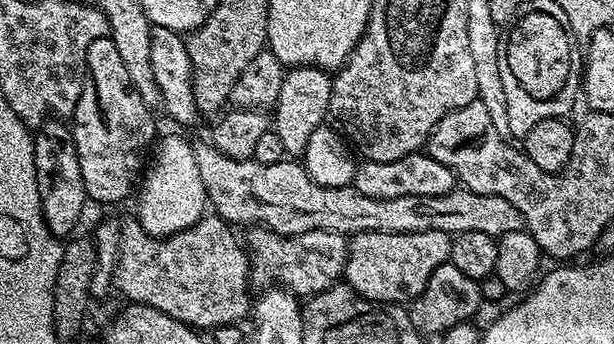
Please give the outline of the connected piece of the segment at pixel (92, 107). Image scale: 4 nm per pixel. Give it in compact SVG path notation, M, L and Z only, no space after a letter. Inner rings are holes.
M111 36L94 40L86 52L88 73L76 110L70 115L70 133L76 145L84 193L96 202L120 202L137 185L156 134L153 111L142 100L122 62L122 52Z

